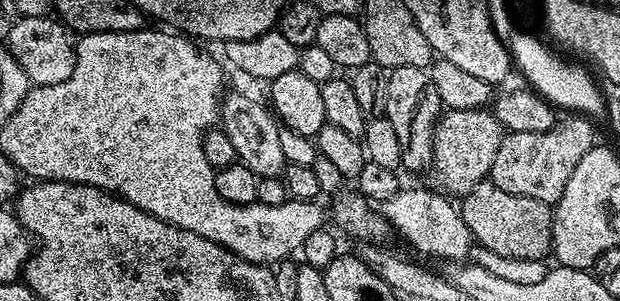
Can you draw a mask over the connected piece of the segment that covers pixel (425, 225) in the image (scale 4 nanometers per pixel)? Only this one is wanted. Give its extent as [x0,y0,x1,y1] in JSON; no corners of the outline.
[382,188,474,263]

